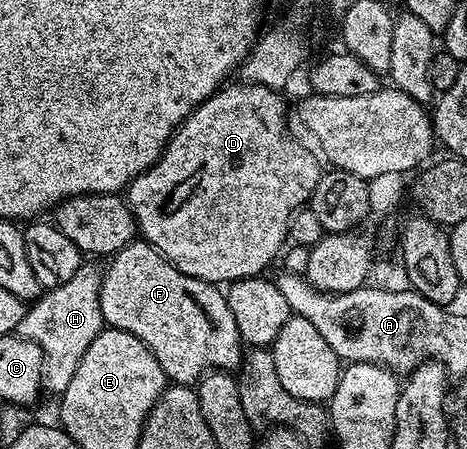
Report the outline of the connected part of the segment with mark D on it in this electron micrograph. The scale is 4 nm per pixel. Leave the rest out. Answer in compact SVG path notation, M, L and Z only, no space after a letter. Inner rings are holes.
M247 83L225 84L211 97L208 97L196 110L190 114L182 124L176 128L162 155L145 173L140 173L128 182L126 200L130 211L136 216L136 228L139 236L156 250L178 271L190 275L194 279L211 281L213 283L231 283L243 277L259 277L265 272L264 268L272 260L281 256L288 241L288 224L301 209L311 202L314 187L318 187L318 179L322 172L322 161L315 152L311 153L304 145L299 145L288 134L288 117L284 114L284 101L279 92L270 87L250 85Z

